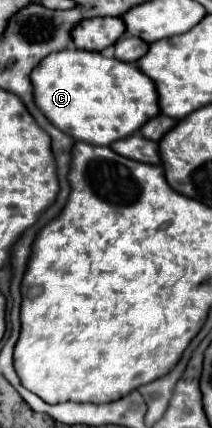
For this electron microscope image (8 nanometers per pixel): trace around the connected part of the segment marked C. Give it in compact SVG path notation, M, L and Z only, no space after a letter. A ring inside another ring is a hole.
M71 47L49 53L39 61L39 67L31 71L29 79L33 85L35 105L57 129L63 129L63 133L67 133L75 141L85 141L91 145L111 145L113 141L135 133L145 121L159 113L155 85L145 73L141 73L133 63L107 59L95 51L79 51Z

